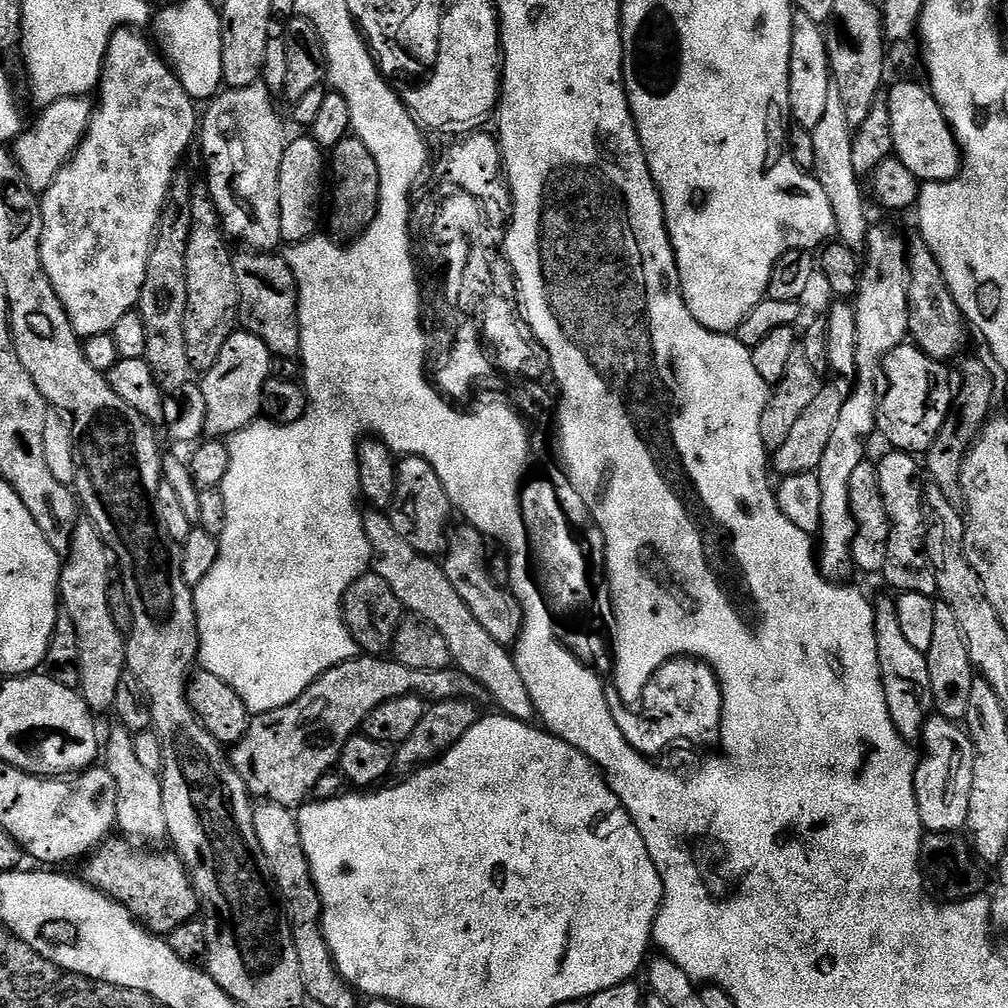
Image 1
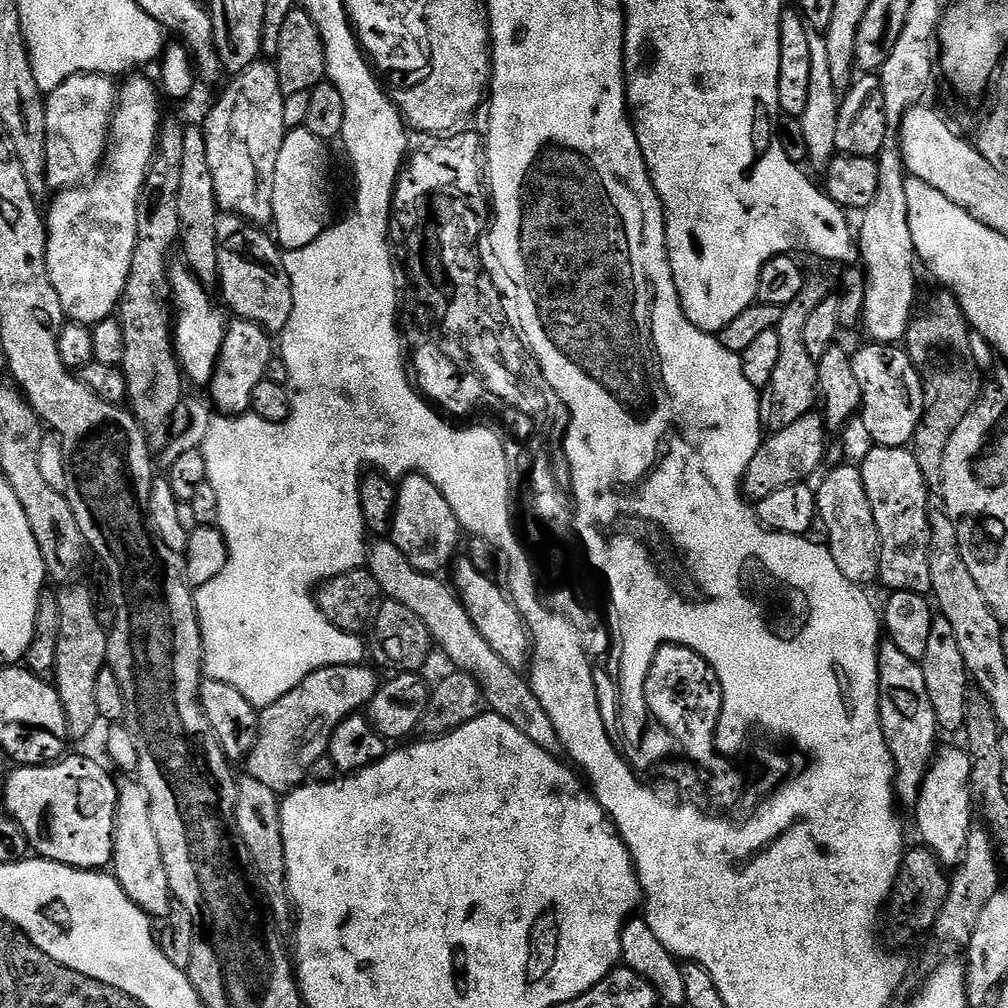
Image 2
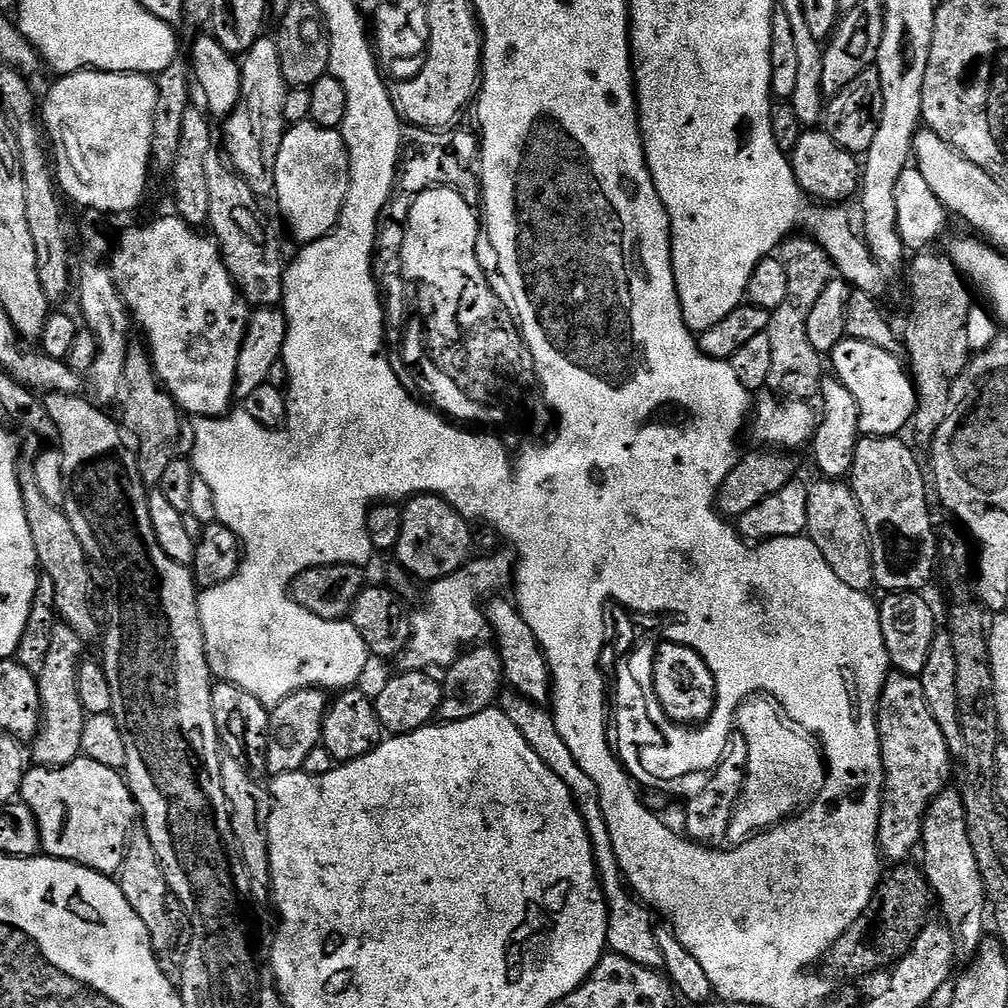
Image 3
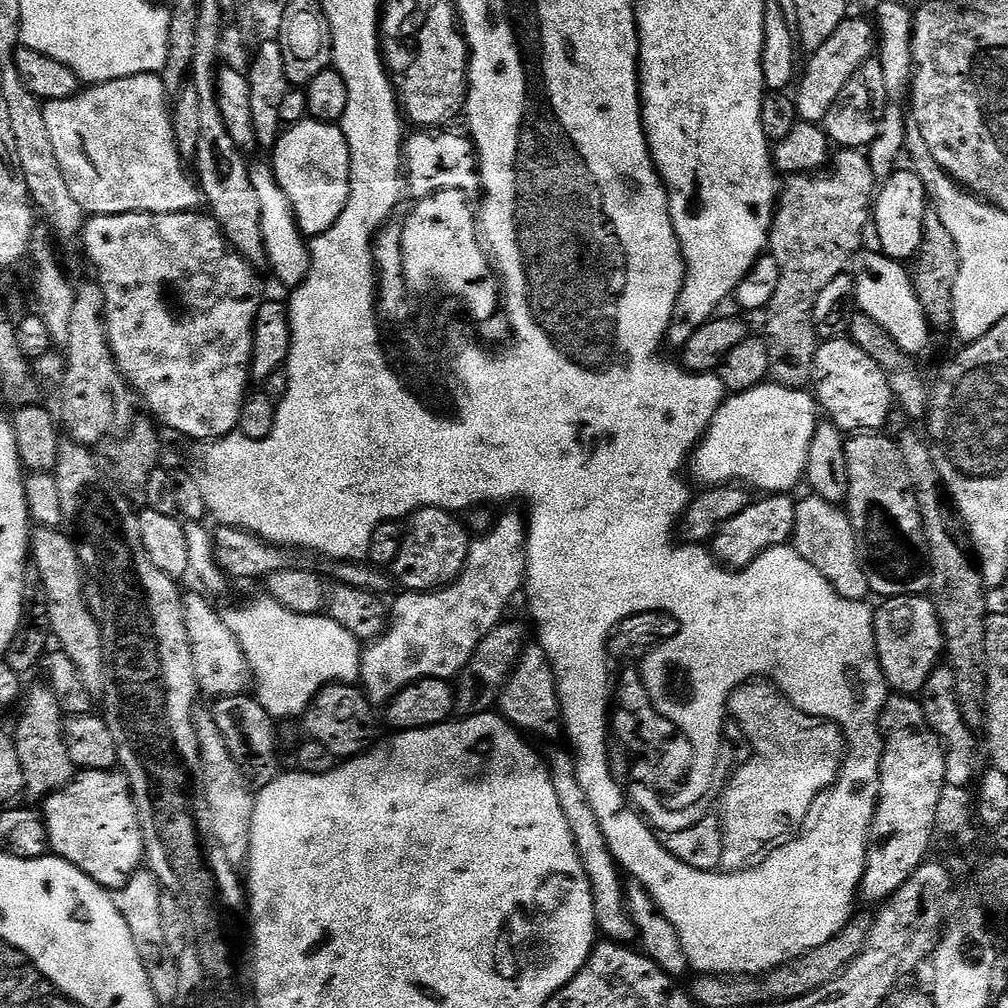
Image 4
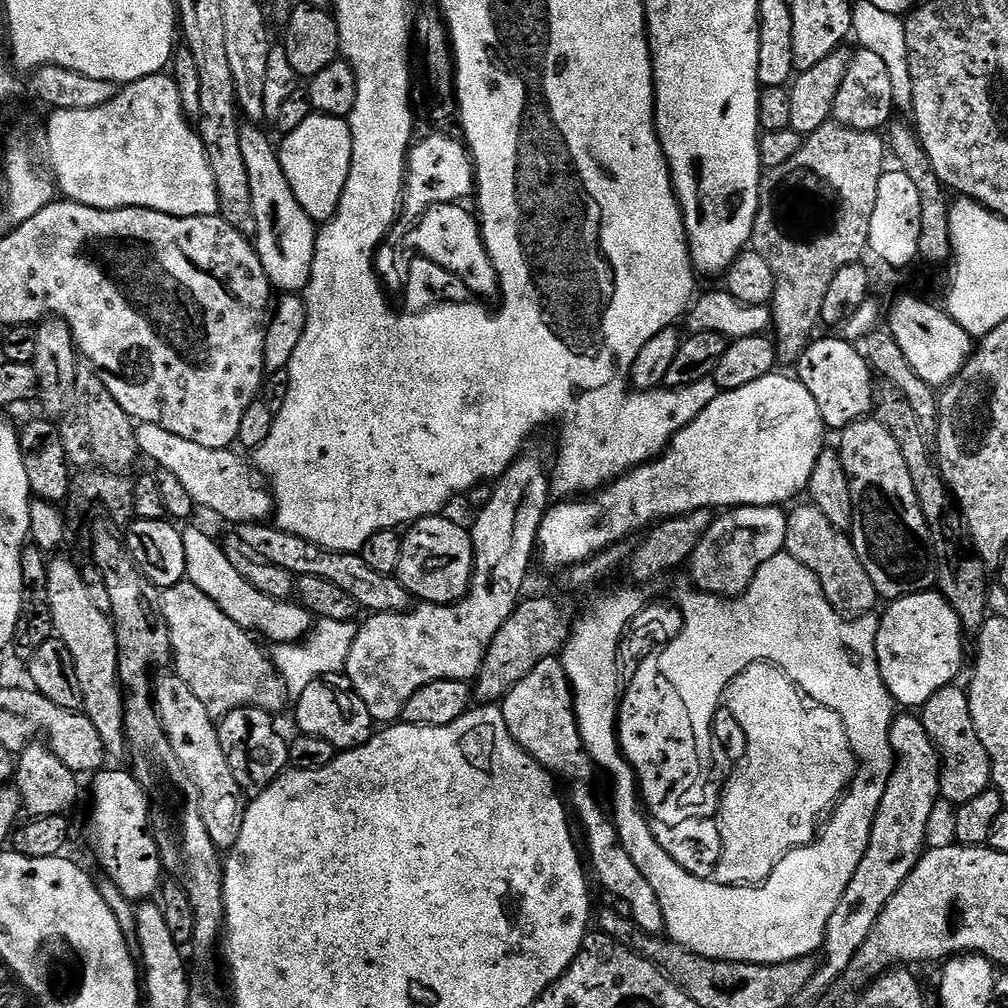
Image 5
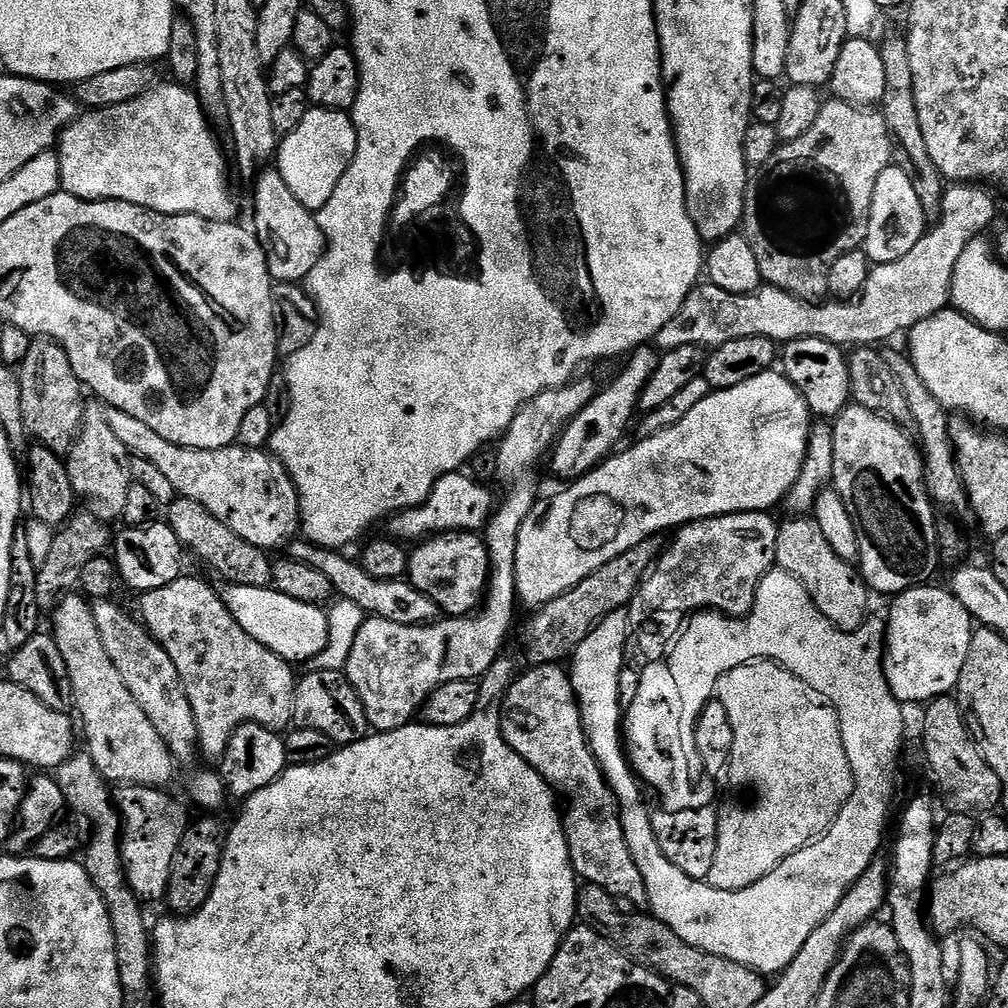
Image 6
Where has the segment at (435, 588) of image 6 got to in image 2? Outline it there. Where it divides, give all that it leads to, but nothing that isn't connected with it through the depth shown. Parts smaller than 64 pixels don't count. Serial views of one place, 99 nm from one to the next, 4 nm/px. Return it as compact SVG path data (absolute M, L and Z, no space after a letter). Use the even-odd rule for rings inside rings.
M412 473L403 477L396 489L390 539L419 572L441 573L441 569L447 569L455 557L454 552L462 537L462 522L450 509L447 496L424 475Z

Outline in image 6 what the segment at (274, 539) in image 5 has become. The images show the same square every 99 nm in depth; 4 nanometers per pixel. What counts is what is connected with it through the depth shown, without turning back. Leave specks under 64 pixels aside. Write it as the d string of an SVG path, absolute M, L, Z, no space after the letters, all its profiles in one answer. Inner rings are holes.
M297 538L287 545L287 555L293 560L309 564L314 570L326 574L330 578L330 586L337 597L343 598L347 603L360 608L369 617L377 616L386 618L386 622L398 622L398 626L422 626L435 624L441 619L442 611L424 593L420 593L407 579L379 580L370 574L355 559L352 560L340 550L320 548L316 544L310 544L303 538Z

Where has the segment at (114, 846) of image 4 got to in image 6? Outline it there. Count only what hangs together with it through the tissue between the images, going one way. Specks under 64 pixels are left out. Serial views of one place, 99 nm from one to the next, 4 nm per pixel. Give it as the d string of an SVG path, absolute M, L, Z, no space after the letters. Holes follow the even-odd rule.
M124 786L118 792L118 811L122 825L122 851L124 854L124 873L128 875L130 886L140 897L141 901L163 901L167 894L170 882L171 863L175 851L178 850L180 839L190 827L190 819L184 813L184 808L172 796L167 796L167 791L158 788L134 788Z

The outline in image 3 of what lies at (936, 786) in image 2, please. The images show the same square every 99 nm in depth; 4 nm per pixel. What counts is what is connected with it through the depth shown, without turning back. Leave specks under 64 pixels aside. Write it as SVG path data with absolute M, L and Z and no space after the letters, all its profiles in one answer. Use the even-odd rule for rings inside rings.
M952 786L945 787L932 800L928 812L924 816L924 828L920 831L920 844L922 852L924 848L924 864L922 871L932 888L935 899L938 901L938 908L944 911L943 923L947 924L956 935L956 946L961 953L974 954L980 949L986 939L984 933L984 912L986 916L986 897L984 891L984 879L978 870L978 858L974 849L970 846L970 834L966 834L966 810L960 797L959 791Z

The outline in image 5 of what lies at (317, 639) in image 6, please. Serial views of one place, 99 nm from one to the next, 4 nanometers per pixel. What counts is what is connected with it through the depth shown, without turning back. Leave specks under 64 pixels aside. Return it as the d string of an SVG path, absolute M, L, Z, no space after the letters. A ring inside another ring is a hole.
M185 527L183 533L186 546L185 579L209 596L243 630L258 636L262 634L272 644L299 643L312 630L314 618L299 603L274 599L256 590L232 566L223 547L215 544L202 529Z

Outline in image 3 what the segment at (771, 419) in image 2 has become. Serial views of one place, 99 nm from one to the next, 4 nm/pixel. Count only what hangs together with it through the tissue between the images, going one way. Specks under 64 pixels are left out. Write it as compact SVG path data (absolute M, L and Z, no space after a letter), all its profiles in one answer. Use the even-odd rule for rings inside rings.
M789 238L782 245L782 259L786 266L788 285L782 306L771 312L772 321L768 324L766 333L770 338L770 374L766 388L767 391L772 391L769 393L773 397L808 402L820 391L822 356L814 350L814 346L810 346L806 321L810 318L810 310L814 310L814 305L818 303L822 290L826 290L826 286L834 278L834 269L826 250L816 243L815 239L796 239Z

